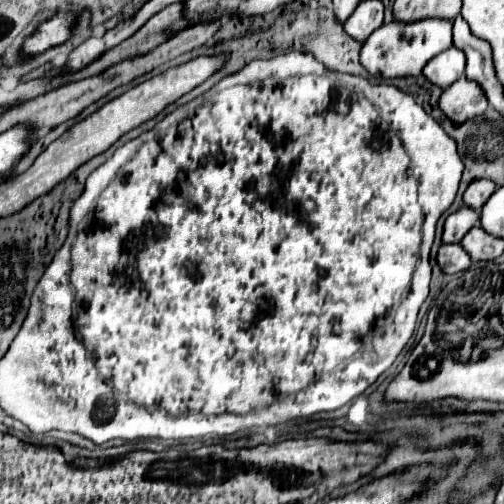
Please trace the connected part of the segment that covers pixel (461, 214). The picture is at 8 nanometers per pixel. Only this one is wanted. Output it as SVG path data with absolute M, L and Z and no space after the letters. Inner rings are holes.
M469 206L459 208L455 214L451 214L445 220L445 230L443 230L443 242L461 242L463 236L479 222L479 212L475 212Z

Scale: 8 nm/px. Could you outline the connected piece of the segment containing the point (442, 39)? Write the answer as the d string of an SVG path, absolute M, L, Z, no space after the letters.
M425 18L417 22L389 22L377 28L363 44L361 50L361 64L369 70L369 74L381 74L383 78L397 78L397 76L419 76L425 64L453 46L453 22L441 18Z

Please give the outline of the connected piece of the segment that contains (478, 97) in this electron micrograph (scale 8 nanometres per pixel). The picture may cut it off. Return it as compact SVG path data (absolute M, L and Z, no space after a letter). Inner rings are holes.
M459 78L455 84L451 84L439 98L441 110L449 116L453 122L465 122L469 118L475 118L485 112L487 98L483 88L467 78Z

